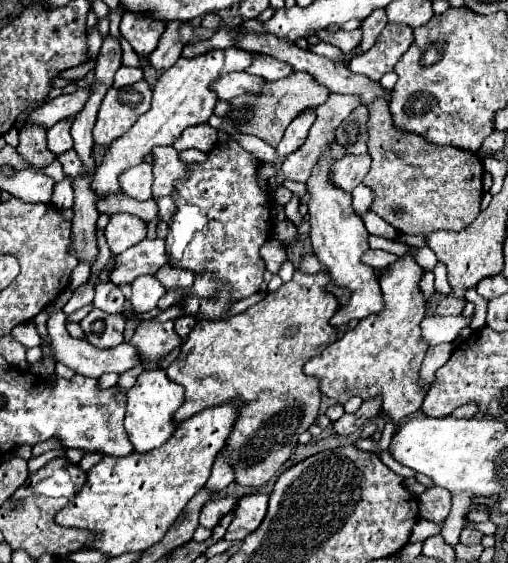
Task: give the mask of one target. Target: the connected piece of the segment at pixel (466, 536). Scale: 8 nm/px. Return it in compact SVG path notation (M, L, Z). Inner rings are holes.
M471 526L463 528L463 532L461 532L461 544L479 544L481 538L483 538L483 534Z

